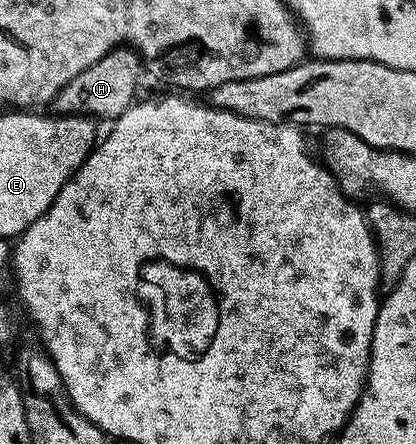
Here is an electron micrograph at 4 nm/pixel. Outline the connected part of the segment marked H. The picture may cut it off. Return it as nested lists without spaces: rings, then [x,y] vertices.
[[[126,45],[111,49],[95,65],[83,69],[79,77],[71,77],[63,89],[59,89],[53,98],[51,107],[59,115],[88,115],[94,121],[112,121],[118,119],[127,109],[133,106],[138,98],[137,86],[141,83],[143,75],[143,60],[141,54]]]

